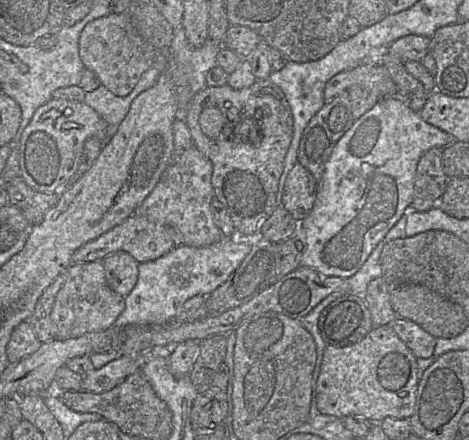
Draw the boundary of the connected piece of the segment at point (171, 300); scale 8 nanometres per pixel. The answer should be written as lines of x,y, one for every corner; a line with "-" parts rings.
234,234
210,246
176,246
162,257
139,263
138,281
125,297
125,309
114,326
126,329
172,322
182,311
186,311
183,305
188,299
198,294
208,296
229,278
251,251
254,239

